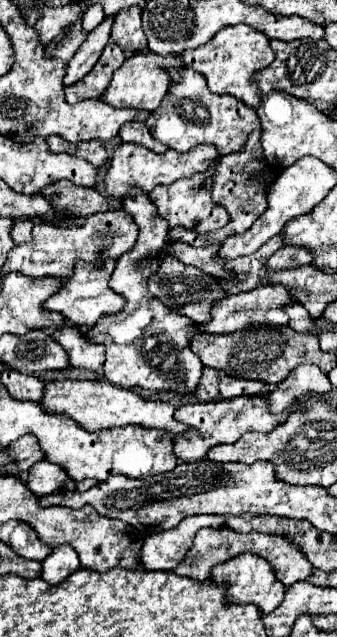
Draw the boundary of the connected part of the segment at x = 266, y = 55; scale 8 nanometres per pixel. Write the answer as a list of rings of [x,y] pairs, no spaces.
[[[236,24],[236,26],[224,26],[212,40],[208,40],[204,46],[196,50],[182,52],[182,62],[188,68],[194,68],[196,72],[204,74],[208,80],[208,88],[214,94],[228,94],[244,102],[248,108],[258,108],[262,100],[262,92],[258,84],[254,82],[254,72],[266,68],[274,60],[274,52],[268,44],[268,38],[256,30],[252,30],[248,24]]]

